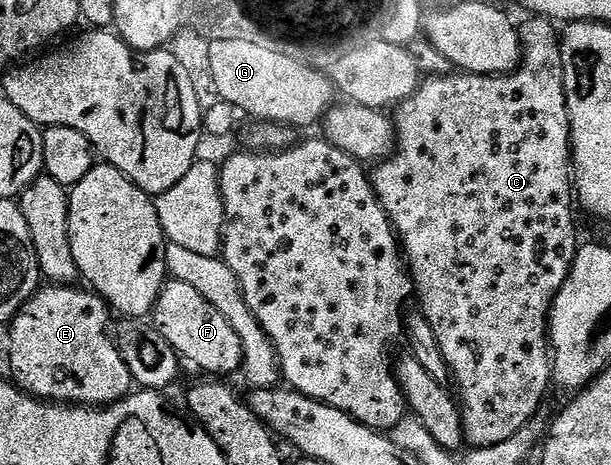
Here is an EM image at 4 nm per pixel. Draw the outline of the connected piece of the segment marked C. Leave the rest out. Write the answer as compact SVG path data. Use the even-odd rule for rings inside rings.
M532 17L528 24L522 27L522 62L515 71L509 71L507 75L474 75L471 73L456 73L460 75L440 75L437 79L425 78L417 87L413 95L399 104L394 111L394 126L398 136L398 142L395 152L388 156L379 164L380 167L374 171L374 186L377 194L380 196L380 203L388 210L391 216L393 226L399 231L399 238L402 240L403 246L407 248L407 256L410 258L411 266L416 266L415 274L418 278L415 280L415 288L418 295L432 302L432 308L427 308L426 314L433 324L438 325L438 335L441 340L448 339L448 363L452 366L456 373L456 379L461 383L459 398L462 400L463 422L466 424L466 439L473 448L489 447L490 445L498 445L502 441L506 441L506 437L514 437L514 433L518 433L518 429L522 429L531 419L537 418L540 406L544 403L544 394L551 388L554 383L554 359L550 354L550 312L552 304L556 300L564 283L568 279L568 274L572 269L572 263L576 260L578 250L578 242L576 243L576 215L572 212L572 199L574 203L574 160L572 158L572 121L573 116L570 114L570 99L568 103L568 83L564 80L564 51L560 48L560 35L556 32L557 24L547 17Z

